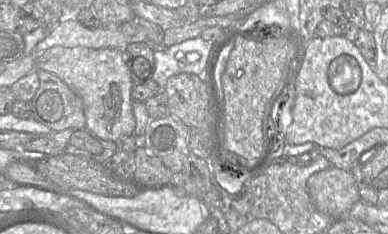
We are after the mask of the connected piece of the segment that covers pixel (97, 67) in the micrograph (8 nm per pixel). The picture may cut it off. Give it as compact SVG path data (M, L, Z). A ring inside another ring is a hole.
M53 46L36 57L36 69L50 72L72 89L82 100L86 129L104 140L116 141L123 135L131 135L135 129L135 117L132 110L131 88L133 80L124 60L122 49Z

